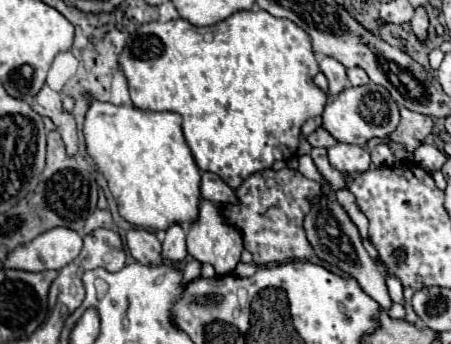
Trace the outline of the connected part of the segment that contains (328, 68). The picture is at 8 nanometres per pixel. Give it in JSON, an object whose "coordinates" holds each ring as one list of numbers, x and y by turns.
{"coordinates":[[322,58,320,60,320,70,326,74,328,78,328,94,336,96,340,94,346,86,348,86,348,76,346,76,346,68,336,60,336,58]]}

